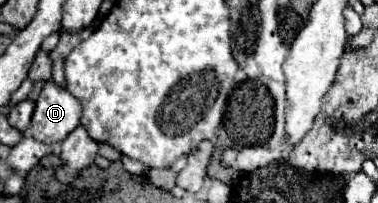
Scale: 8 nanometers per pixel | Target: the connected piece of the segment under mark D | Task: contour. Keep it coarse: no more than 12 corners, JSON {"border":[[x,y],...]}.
{"border":[[47,80],[29,134],[63,142],[79,126],[79,98]]}

